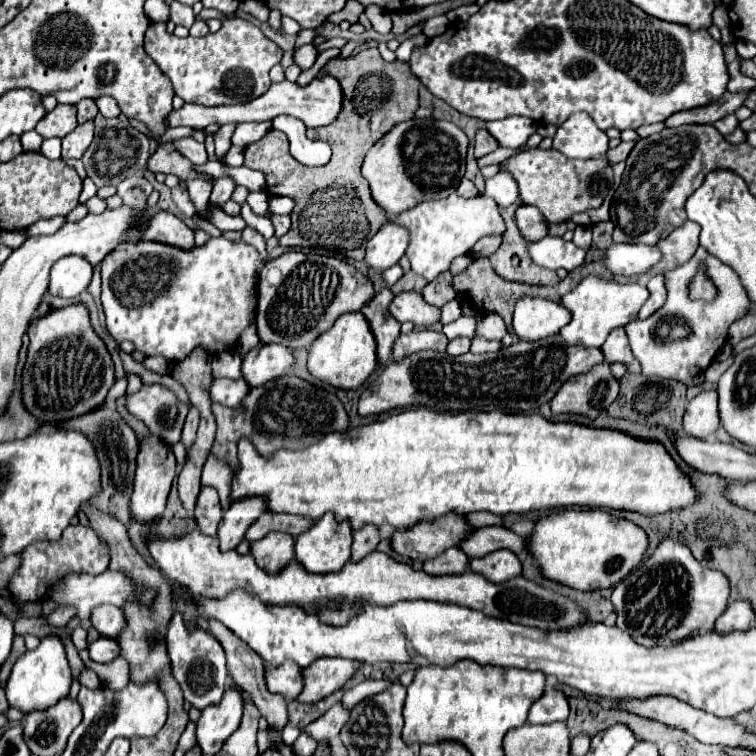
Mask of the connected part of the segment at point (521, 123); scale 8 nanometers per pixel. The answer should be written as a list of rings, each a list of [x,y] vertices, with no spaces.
[[[506,116],[504,120],[488,122],[486,130],[498,140],[500,146],[516,150],[536,132],[536,122],[526,116]]]

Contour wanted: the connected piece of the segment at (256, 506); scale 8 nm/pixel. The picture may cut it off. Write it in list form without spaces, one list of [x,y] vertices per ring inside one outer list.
[[[250,496],[232,502],[230,510],[224,512],[218,528],[218,540],[222,550],[232,550],[244,540],[250,524],[266,510],[266,500],[266,496]]]

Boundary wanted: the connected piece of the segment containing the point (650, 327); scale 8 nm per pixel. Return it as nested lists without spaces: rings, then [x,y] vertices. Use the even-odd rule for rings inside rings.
[[[698,248],[696,256],[692,256],[692,260],[686,262],[682,268],[676,268],[666,274],[666,288],[666,304],[646,320],[632,320],[626,326],[626,334],[630,340],[632,354],[640,362],[644,376],[674,378],[690,384],[694,376],[702,374],[708,368],[712,358],[726,344],[728,326],[750,310],[750,298],[744,286],[740,284],[738,274],[716,256],[706,256],[706,250],[702,248]],[[700,262],[706,262],[708,276],[714,280],[718,288],[718,296],[710,304],[704,304],[702,300],[688,300],[688,282],[694,276],[696,266]]]

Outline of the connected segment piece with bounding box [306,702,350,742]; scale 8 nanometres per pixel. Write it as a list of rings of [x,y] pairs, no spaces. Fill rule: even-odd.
[[[336,702],[326,714],[322,714],[318,720],[310,722],[306,726],[306,732],[310,732],[310,736],[314,736],[316,742],[322,742],[322,740],[338,736],[348,718],[350,718],[350,710],[344,708],[342,702]]]

